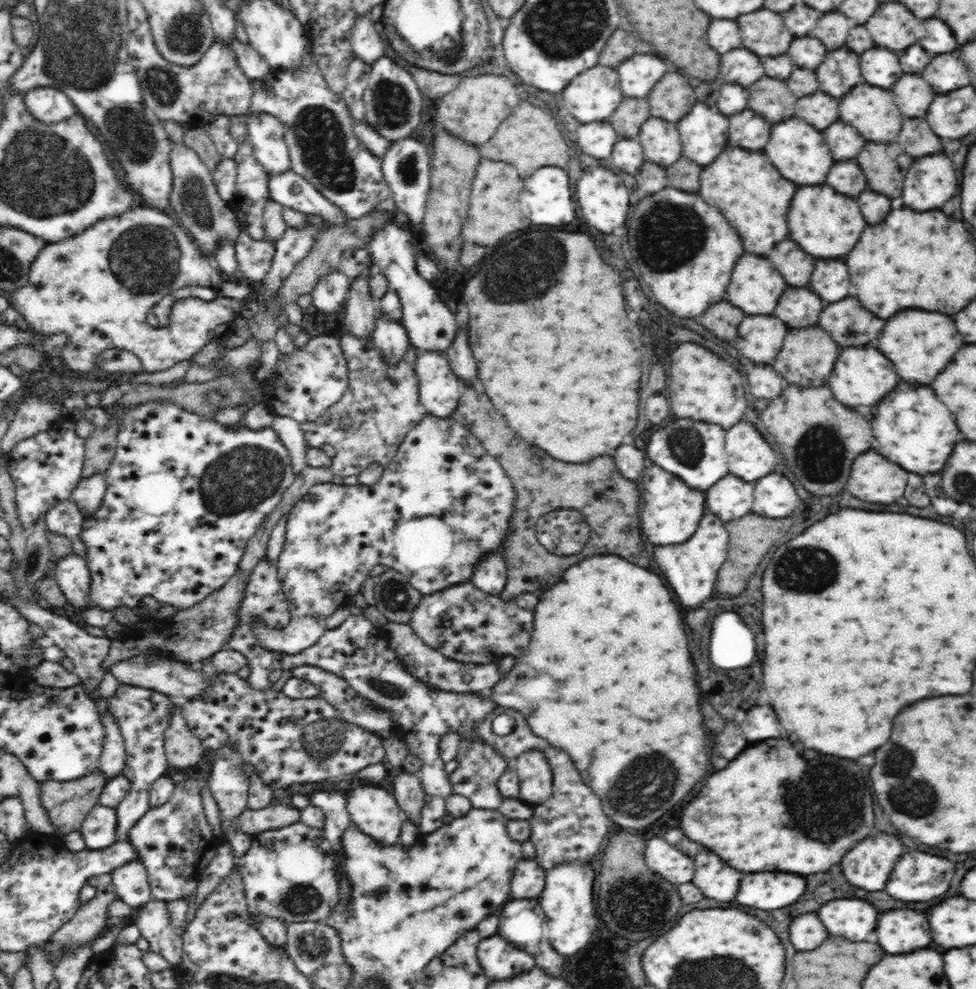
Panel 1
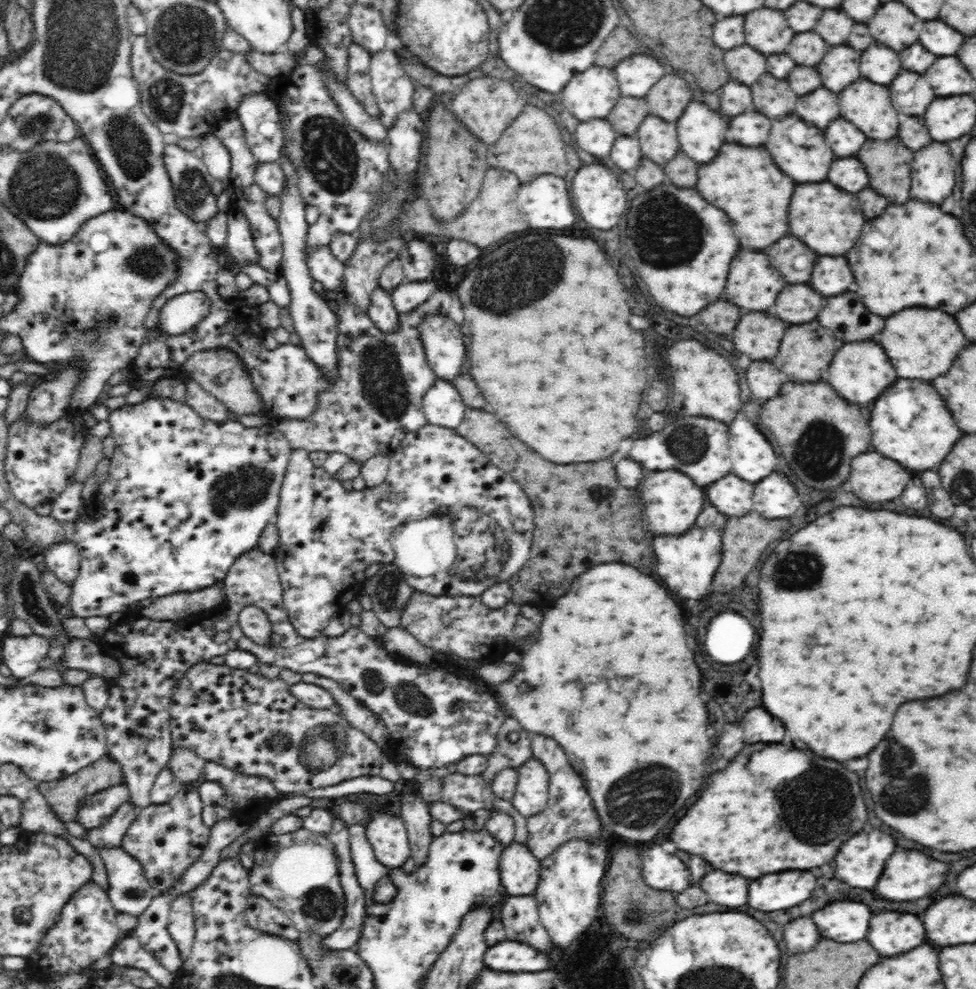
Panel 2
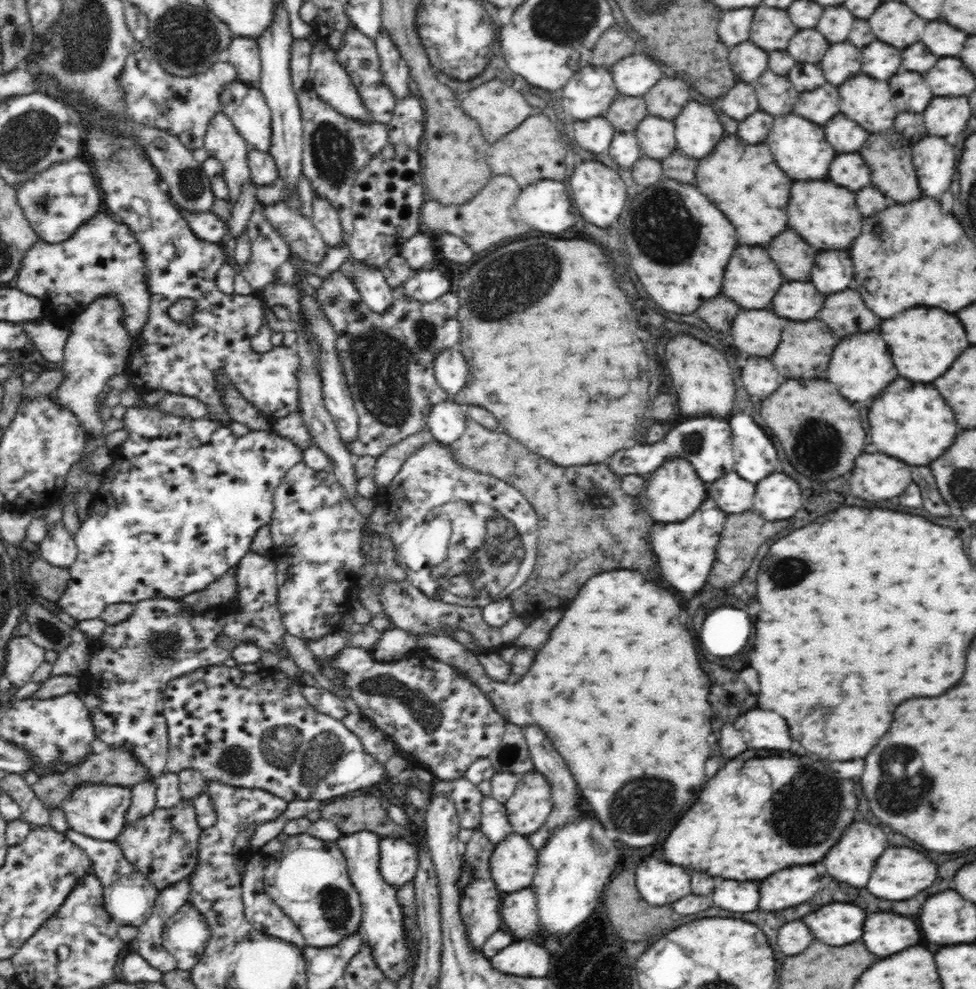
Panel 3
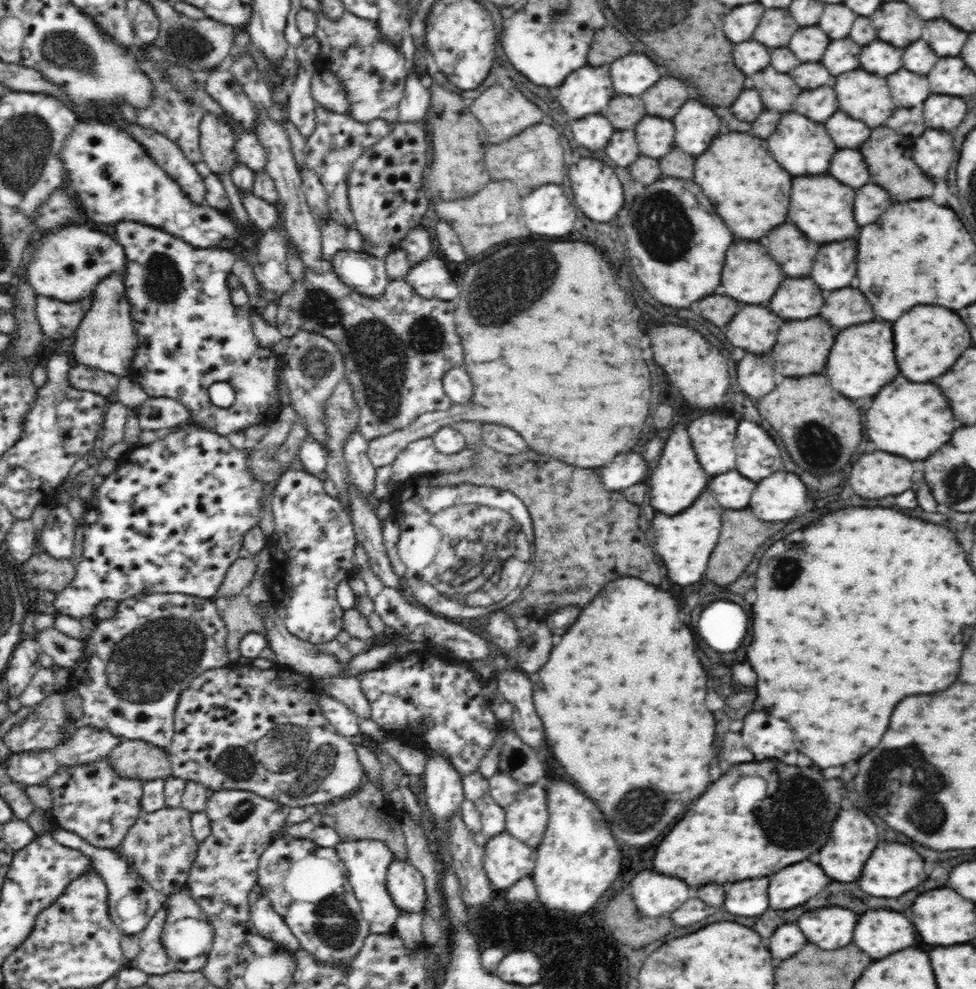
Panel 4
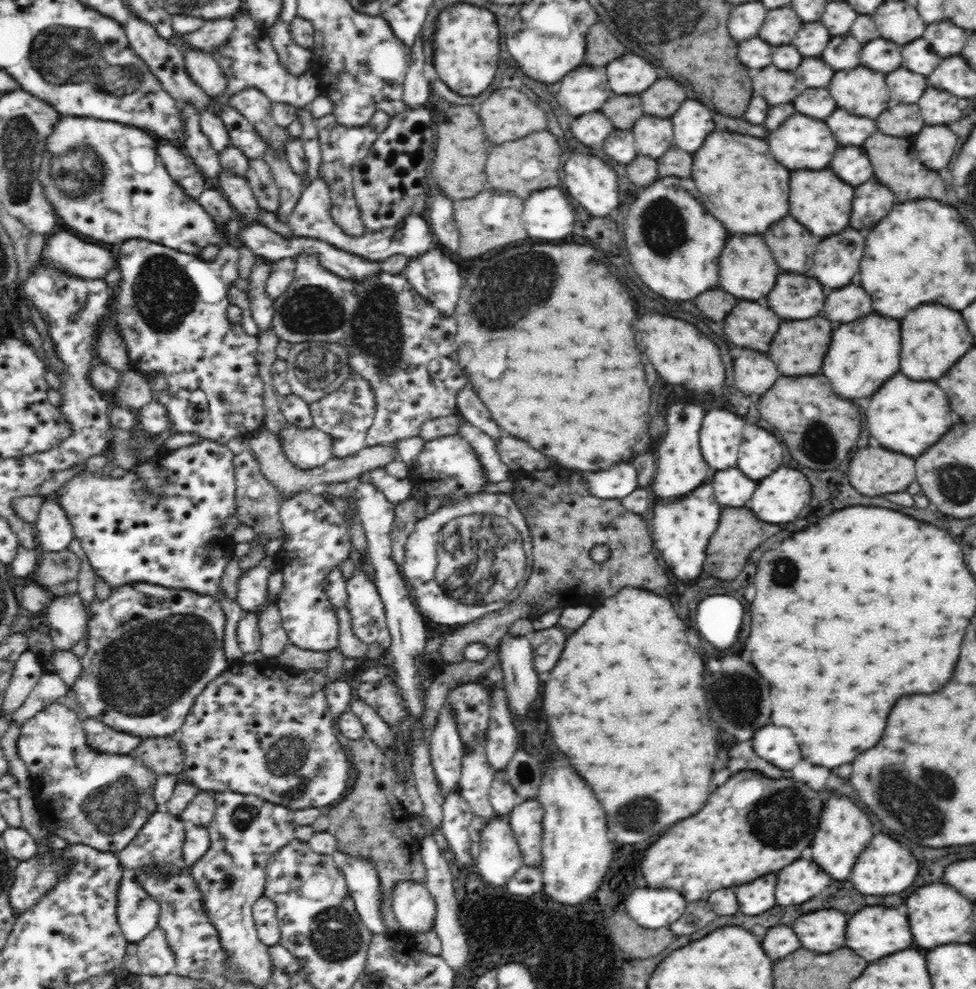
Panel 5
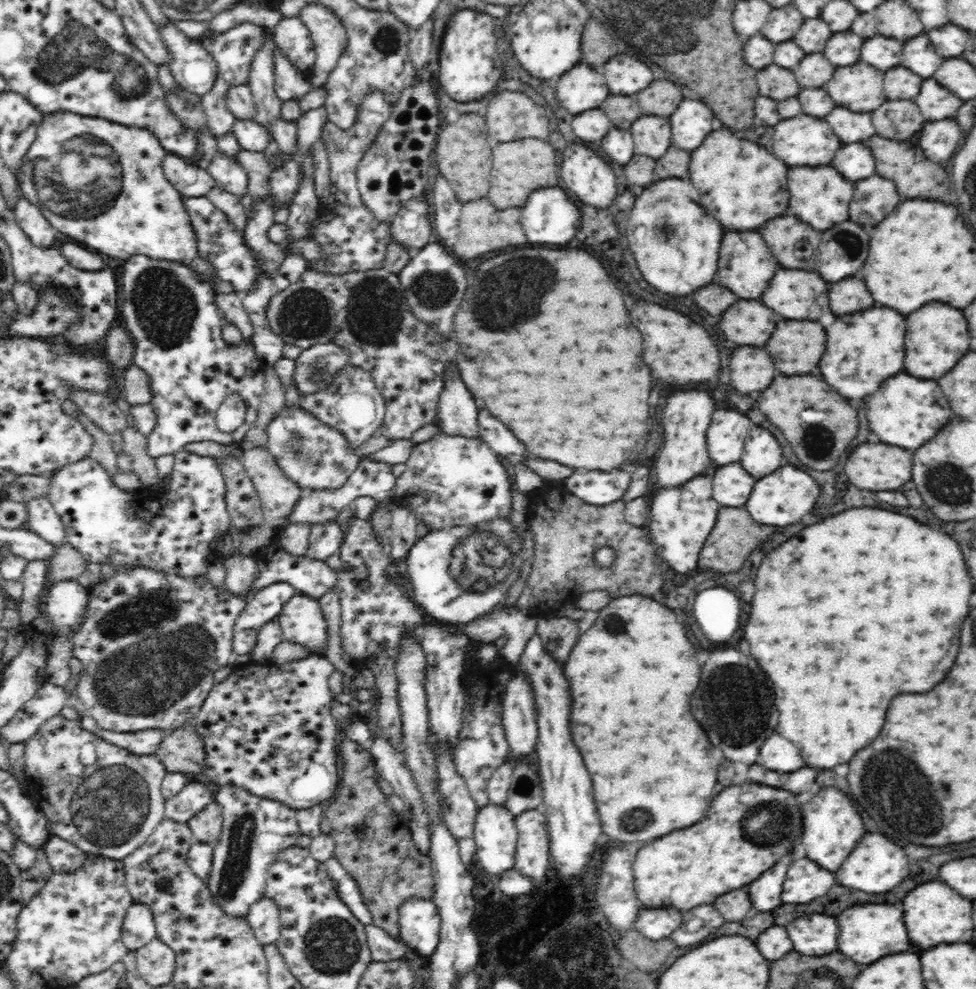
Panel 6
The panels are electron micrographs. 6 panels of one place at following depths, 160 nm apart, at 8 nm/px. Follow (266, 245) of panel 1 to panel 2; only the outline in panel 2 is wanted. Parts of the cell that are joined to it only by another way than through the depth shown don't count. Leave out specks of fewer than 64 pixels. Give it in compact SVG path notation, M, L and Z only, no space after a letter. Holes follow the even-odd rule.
M226 212L227 215L227 244L226 249L236 263L258 263L259 254L256 250L248 219L242 212Z

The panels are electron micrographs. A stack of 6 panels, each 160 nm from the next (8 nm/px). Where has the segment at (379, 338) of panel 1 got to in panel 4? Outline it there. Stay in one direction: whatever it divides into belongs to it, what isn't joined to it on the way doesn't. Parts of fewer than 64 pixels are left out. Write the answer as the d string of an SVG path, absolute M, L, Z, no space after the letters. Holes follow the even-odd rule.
M340 251L331 260L342 282L368 297L379 298L389 283L385 260L370 253Z

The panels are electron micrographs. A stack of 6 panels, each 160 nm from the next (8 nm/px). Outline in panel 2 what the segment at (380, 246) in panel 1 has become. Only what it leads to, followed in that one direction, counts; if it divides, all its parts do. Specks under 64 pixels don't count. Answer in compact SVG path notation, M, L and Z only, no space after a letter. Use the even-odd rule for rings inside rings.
M434 311L419 320L417 332L432 370L439 378L454 382L462 373L465 361L465 340L460 324L448 313Z

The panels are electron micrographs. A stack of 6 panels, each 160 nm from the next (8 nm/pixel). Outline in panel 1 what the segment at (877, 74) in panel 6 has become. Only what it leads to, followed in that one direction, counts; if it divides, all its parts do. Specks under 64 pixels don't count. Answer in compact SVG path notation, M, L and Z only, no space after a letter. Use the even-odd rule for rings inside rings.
M856 86L840 100L840 118L852 124L864 138L872 142L890 142L898 140L902 114L896 108L894 94L888 90L876 90L876 86Z

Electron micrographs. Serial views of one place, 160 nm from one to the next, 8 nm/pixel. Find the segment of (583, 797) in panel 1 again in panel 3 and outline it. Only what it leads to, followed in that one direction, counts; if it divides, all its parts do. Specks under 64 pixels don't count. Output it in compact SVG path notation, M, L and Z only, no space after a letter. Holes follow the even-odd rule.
M526 725L522 728L522 731L534 768L548 779L552 793L552 812L550 812L548 818L544 820L544 823L542 823L536 831L528 834L529 844L539 851L547 844L550 838L554 836L556 830L559 830L562 826L567 826L570 822L574 822L574 820L578 820L578 817L586 810L586 806L583 803L582 796L580 796L578 783L572 778L568 766L564 766L566 762L564 762L562 756L554 750L554 746L552 746L552 742L548 740L548 736L546 736L540 728L534 728L534 725ZM580 802L582 802L582 804L580 804Z

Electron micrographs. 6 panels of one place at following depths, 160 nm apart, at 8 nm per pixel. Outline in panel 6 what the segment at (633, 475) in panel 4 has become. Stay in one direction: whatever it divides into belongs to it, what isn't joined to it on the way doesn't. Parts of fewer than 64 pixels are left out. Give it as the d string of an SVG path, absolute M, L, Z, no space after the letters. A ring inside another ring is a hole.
M622 470L572 474L564 480L564 488L586 504L604 506L622 500L630 484L630 474Z

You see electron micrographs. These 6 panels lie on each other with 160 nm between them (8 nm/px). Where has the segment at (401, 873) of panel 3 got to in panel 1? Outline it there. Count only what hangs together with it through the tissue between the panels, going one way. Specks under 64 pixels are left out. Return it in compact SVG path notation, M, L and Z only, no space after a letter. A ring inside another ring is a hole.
M358 786L348 794L348 804L346 804L351 820L357 827L364 831L364 834L371 835L382 843L399 842L400 830L402 830L402 820L405 815L397 805L395 795L390 794L384 788L378 786Z

